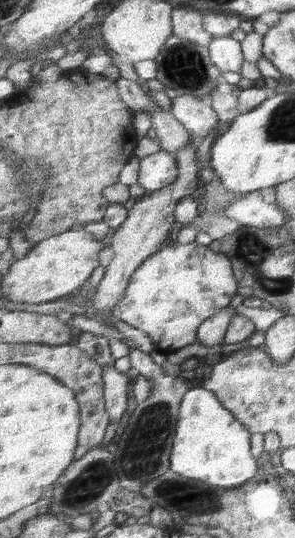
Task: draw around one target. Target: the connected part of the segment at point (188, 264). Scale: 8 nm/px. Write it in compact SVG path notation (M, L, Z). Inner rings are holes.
M196 240L189 244L168 244L145 261L132 276L126 297L118 304L113 316L148 332L157 349L166 353L178 351L198 342L201 325L233 304L239 294L239 286L233 261L226 254L218 253Z

